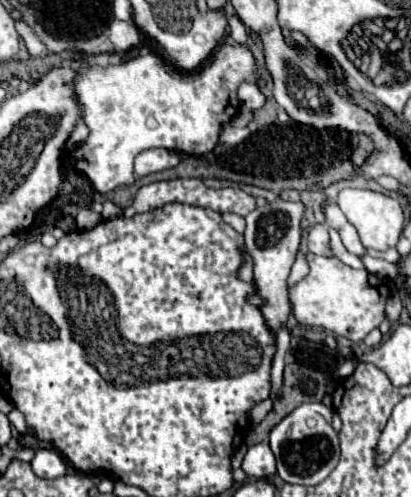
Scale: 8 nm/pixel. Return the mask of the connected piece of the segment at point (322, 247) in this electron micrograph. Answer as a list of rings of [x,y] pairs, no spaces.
[[[318,223],[308,231],[308,251],[320,257],[334,257],[330,249],[330,235],[324,223]]]

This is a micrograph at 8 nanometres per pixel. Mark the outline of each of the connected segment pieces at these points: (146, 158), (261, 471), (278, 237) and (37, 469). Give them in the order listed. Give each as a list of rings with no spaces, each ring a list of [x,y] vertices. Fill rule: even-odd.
[[[150,149],[150,151],[142,151],[136,157],[134,163],[134,173],[138,177],[150,175],[150,173],[158,173],[164,169],[172,167],[172,151],[168,149]]]
[[[266,441],[252,445],[242,461],[242,469],[248,477],[254,477],[254,479],[264,479],[264,477],[274,475],[276,473],[276,459],[274,459],[270,445]]]
[[[276,199],[272,203],[258,205],[254,211],[246,215],[246,231],[244,231],[246,249],[254,261],[254,281],[258,285],[258,295],[266,299],[266,305],[262,305],[260,309],[266,317],[268,327],[274,331],[280,329],[280,325],[288,319],[290,313],[286,279],[296,261],[296,253],[300,249],[304,213],[306,213],[306,205],[302,201]]]
[[[38,449],[30,465],[32,465],[34,473],[42,479],[56,479],[66,473],[64,459],[52,449]]]

